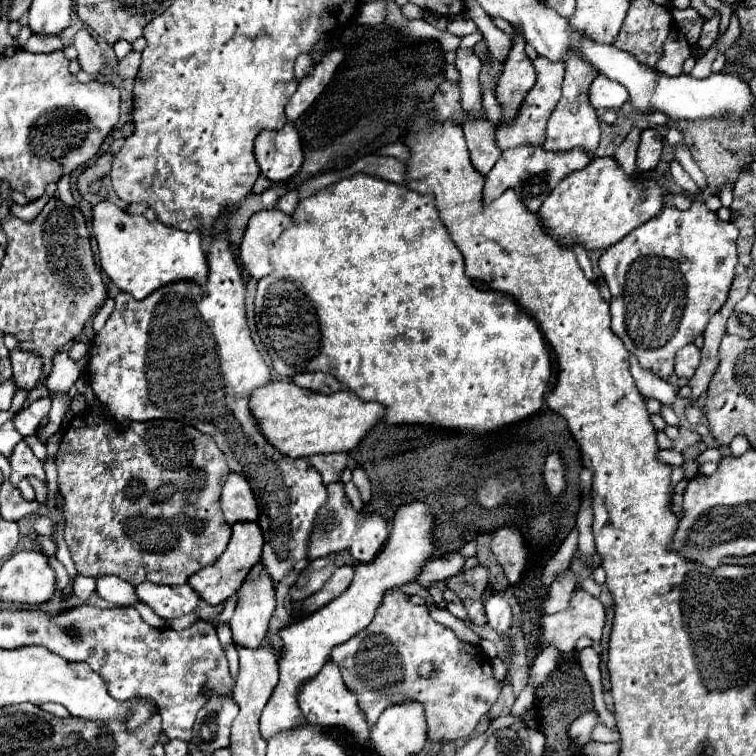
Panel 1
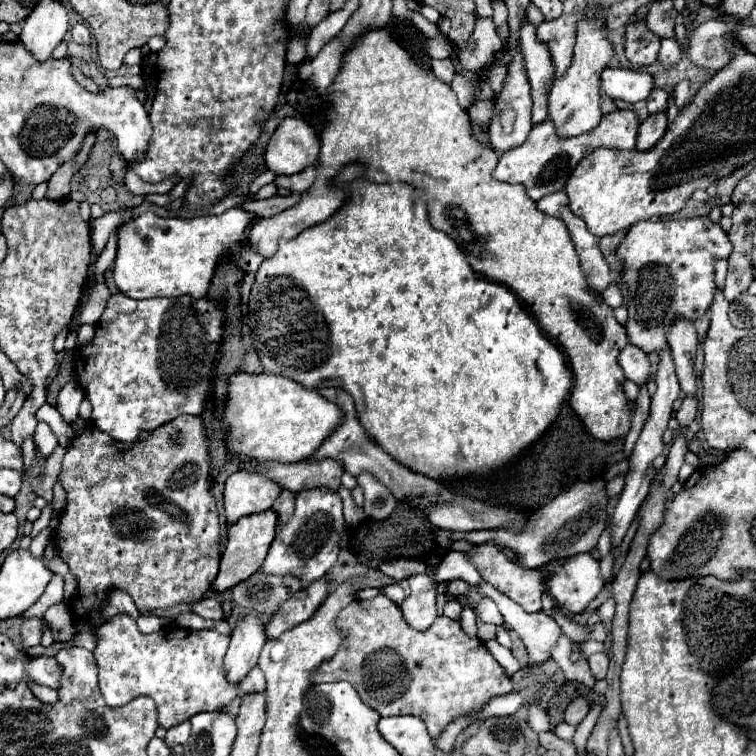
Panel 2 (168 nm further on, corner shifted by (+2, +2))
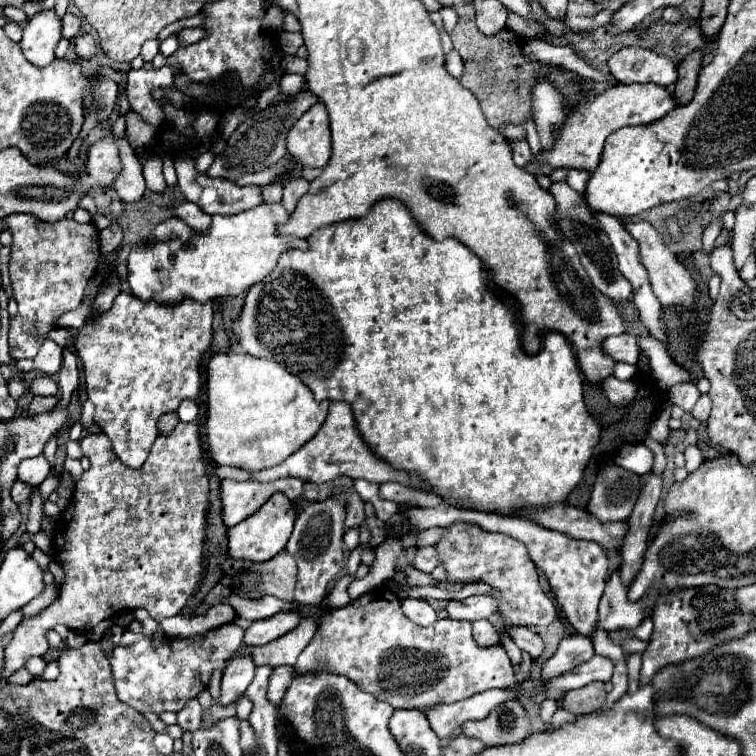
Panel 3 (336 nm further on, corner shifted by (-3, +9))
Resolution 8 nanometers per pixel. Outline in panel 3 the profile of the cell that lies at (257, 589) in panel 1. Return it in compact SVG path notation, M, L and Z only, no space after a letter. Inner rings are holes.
M250 656L234 658L228 662L224 676L222 676L222 686L220 686L220 706L228 706L234 702L238 696L246 692L254 678L256 666Z

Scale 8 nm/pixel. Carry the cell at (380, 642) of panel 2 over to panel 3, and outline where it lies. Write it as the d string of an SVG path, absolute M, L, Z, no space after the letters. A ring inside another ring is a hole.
M386 586L362 594L344 608L326 610L320 630L298 656L294 668L296 674L326 668L332 674L348 676L358 688L394 708L416 710L516 684L504 648L480 648L472 638L472 622L442 618L422 628L404 616L398 596Z

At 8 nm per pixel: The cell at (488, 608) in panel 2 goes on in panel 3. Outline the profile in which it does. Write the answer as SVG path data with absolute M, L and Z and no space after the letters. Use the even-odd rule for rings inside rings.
M472 596L466 600L452 600L446 606L448 618L452 620L480 620L480 618L490 618L494 614L494 598L490 596Z

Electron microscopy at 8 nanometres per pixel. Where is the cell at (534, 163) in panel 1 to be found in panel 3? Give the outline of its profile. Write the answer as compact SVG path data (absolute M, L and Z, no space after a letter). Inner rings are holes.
M614 84L608 90L600 92L598 96L586 100L576 110L572 110L566 118L566 124L560 128L560 136L552 150L542 150L538 158L530 162L530 168L526 168L530 174L536 174L540 168L544 174L550 174L552 168L580 168L594 172L600 156L602 146L606 138L622 128L622 126L638 126L638 124L650 124L654 120L660 120L670 110L674 110L678 100L672 92L668 92L664 86L656 84Z

